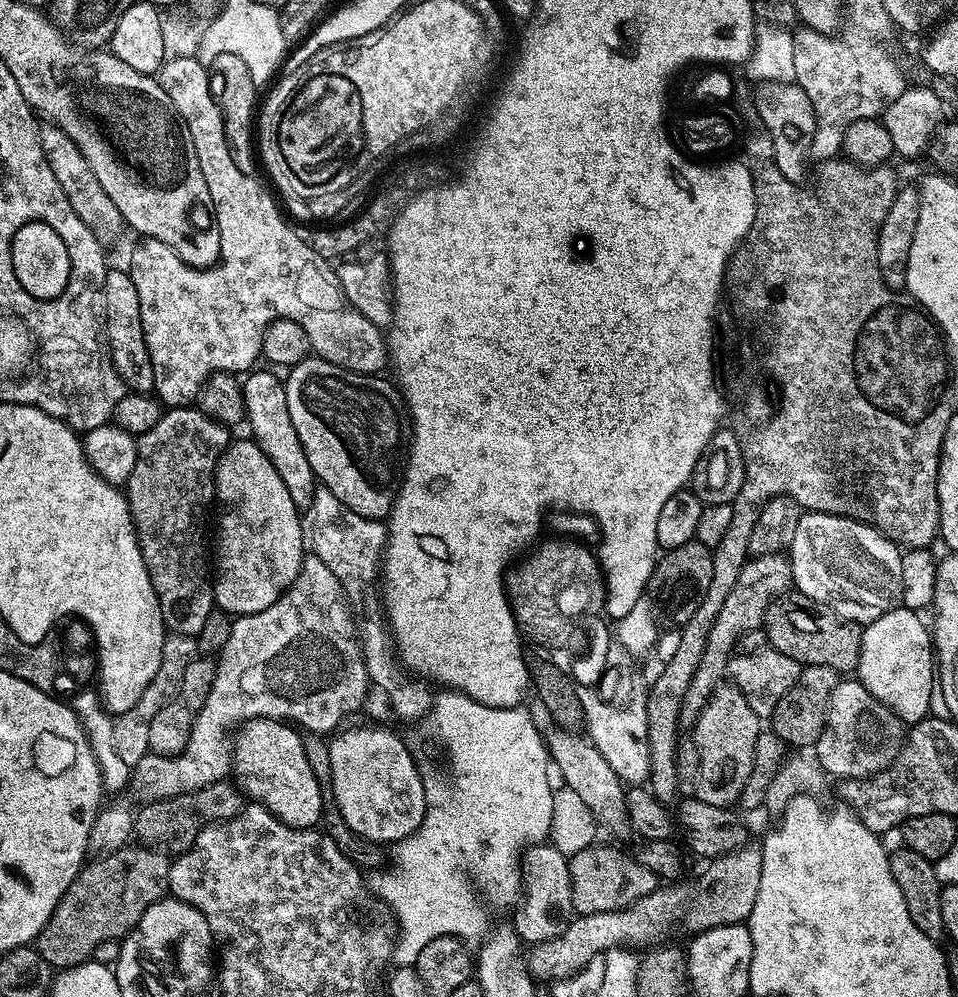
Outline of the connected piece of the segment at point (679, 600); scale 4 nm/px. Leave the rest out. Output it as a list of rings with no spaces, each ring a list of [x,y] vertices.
[[[695,539],[677,548],[667,549],[659,557],[646,593],[655,608],[657,621],[664,626],[665,624],[683,626],[686,622],[690,622],[694,610],[702,606],[702,598],[706,598],[706,590],[710,590],[711,573],[712,549],[702,546]]]

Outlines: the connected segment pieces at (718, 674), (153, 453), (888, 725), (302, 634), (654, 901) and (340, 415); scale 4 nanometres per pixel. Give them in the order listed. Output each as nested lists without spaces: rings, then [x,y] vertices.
[[[775,552],[765,556],[752,556],[742,566],[742,574],[738,574],[738,582],[734,582],[734,590],[722,602],[722,610],[718,610],[718,618],[714,618],[714,626],[710,628],[710,638],[706,640],[706,654],[698,664],[698,670],[686,691],[685,700],[682,702],[680,722],[684,726],[695,725],[700,717],[700,711],[708,705],[713,690],[725,679],[728,662],[733,655],[732,647],[736,644],[740,632],[752,632],[764,623],[764,615],[772,601],[789,595],[792,583],[792,561],[787,555]]]
[[[172,406],[136,441],[138,458],[126,485],[132,524],[136,527],[142,562],[146,562],[154,594],[160,603],[165,629],[178,636],[199,636],[206,618],[214,611],[214,572],[210,567],[210,548],[204,545],[204,527],[208,524],[208,507],[211,504],[213,507],[216,500],[216,467],[220,455],[228,449],[228,432],[225,425],[201,412],[199,407]]]
[[[844,678],[837,683],[834,694],[830,694],[828,717],[824,723],[822,734],[814,745],[814,753],[829,777],[837,776],[837,781],[840,782],[862,780],[879,772],[882,768],[889,768],[899,757],[905,739],[906,725],[904,721],[898,719],[885,704],[878,703],[874,694],[870,694],[870,690],[866,690],[866,686],[860,683],[859,679]]]
[[[305,555],[298,578],[294,578],[292,585],[284,591],[282,598],[278,598],[278,602],[274,602],[274,606],[266,606],[266,610],[258,610],[258,614],[233,619],[230,638],[226,638],[226,646],[218,653],[216,677],[210,686],[206,706],[202,706],[196,715],[190,742],[186,742],[184,751],[177,756],[144,756],[142,762],[132,768],[131,791],[136,791],[140,802],[169,800],[225,779],[232,771],[234,740],[230,733],[245,720],[280,720],[305,733],[335,733],[341,727],[339,724],[344,716],[363,706],[368,690],[370,681],[357,636],[354,612],[333,571],[316,555]]]
[[[745,846],[717,856],[704,872],[704,877],[693,886],[688,896],[680,886],[660,886],[629,908],[617,912],[603,912],[589,916],[577,915],[567,930],[558,938],[535,945],[526,956],[526,967],[537,981],[562,980],[573,976],[590,958],[610,951],[612,948],[627,946],[633,950],[644,950],[655,945],[684,914],[684,924],[689,933],[705,932],[723,924],[744,924],[754,910],[754,898],[758,898],[758,882],[762,882],[762,854],[759,847]]]
[[[315,354],[291,365],[287,372],[284,389],[286,406],[290,406],[290,422],[294,422],[298,442],[302,442],[302,450],[306,450],[306,459],[317,481],[328,487],[330,493],[354,514],[383,521],[392,512],[404,481],[408,451],[412,449],[412,417],[399,387],[391,379],[383,380],[383,375],[343,368]]]

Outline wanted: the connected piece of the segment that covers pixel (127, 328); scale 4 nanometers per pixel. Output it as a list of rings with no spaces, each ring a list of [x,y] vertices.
[[[109,267],[104,273],[104,338],[114,362],[114,370],[122,378],[125,389],[151,393],[154,389],[154,366],[150,366],[150,350],[146,350],[146,334],[142,330],[142,310],[138,306],[138,289],[123,267]]]

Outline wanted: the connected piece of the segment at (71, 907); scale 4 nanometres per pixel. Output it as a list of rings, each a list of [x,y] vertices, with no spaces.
[[[156,846],[136,847],[140,848],[119,848],[109,856],[89,859],[74,878],[74,882],[70,882],[58,906],[54,906],[54,914],[50,914],[46,926],[34,941],[34,947],[40,957],[54,970],[74,968],[93,959],[93,952],[100,944],[119,941],[127,936],[140,921],[142,914],[146,914],[146,910],[154,906],[154,902],[165,899],[168,892],[169,857]]]

